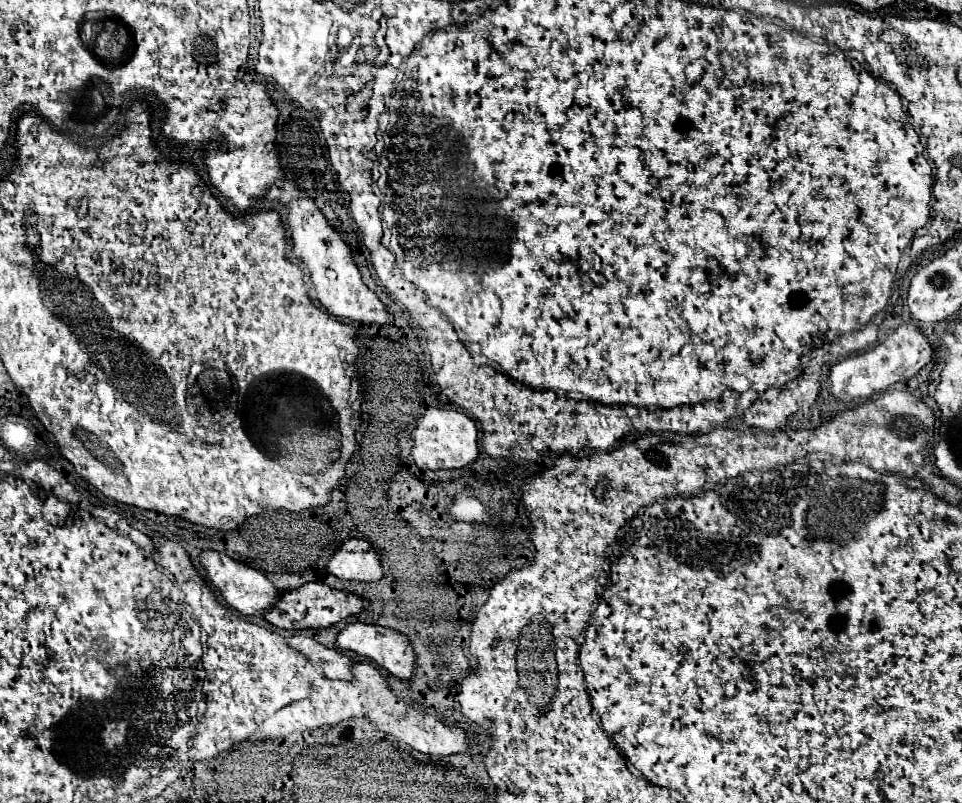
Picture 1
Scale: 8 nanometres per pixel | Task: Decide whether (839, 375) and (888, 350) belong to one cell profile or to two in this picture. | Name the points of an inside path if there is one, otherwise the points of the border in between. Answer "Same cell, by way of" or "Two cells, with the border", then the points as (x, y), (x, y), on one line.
Same cell, by way of (863, 364)

